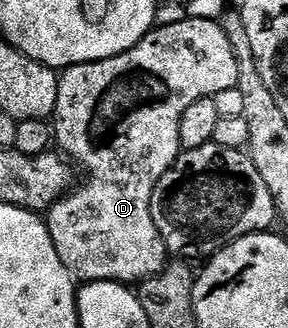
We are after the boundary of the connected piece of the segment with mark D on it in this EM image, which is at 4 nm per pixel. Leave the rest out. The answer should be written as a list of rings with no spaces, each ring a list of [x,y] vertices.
[[[182,17],[182,22],[173,22],[170,26],[154,28],[148,36],[139,40],[135,48],[123,52],[119,56],[111,56],[107,60],[98,62],[84,62],[78,66],[70,66],[59,78],[59,100],[55,100],[55,112],[51,119],[53,136],[62,155],[68,156],[76,165],[85,169],[85,183],[78,185],[72,192],[65,194],[60,201],[54,202],[47,211],[47,225],[49,235],[55,244],[55,252],[59,252],[59,260],[67,268],[67,272],[78,283],[86,282],[120,282],[122,284],[140,284],[151,276],[163,272],[170,265],[171,255],[163,236],[159,236],[159,228],[155,228],[155,220],[151,216],[151,196],[159,184],[159,180],[177,162],[177,157],[183,153],[179,140],[179,124],[183,120],[183,112],[195,104],[195,100],[212,98],[219,92],[238,89],[237,81],[240,78],[239,64],[236,53],[228,39],[220,21],[211,18]]]

